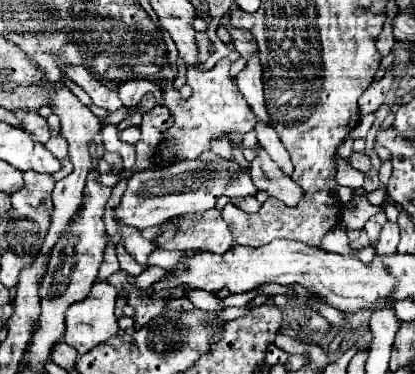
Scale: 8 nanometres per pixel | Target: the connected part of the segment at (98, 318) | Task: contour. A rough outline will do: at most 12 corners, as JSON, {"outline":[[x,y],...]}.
{"outline":[[97,280],[67,310],[63,340],[77,356],[119,332],[117,290]]}

